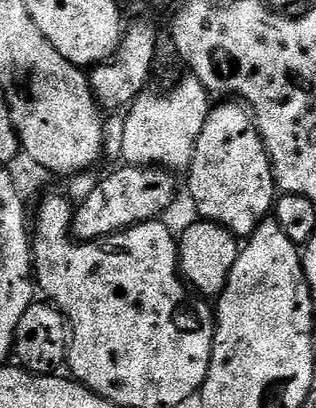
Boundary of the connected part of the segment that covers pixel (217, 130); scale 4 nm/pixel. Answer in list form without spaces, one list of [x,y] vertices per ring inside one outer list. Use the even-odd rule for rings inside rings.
[[[219,102],[210,109],[208,117],[205,118],[201,136],[196,142],[189,174],[191,177],[188,178],[185,188],[196,203],[200,217],[228,228],[237,238],[251,236],[260,222],[272,215],[277,199],[277,185],[271,169],[271,159],[267,157],[267,152],[263,149],[263,140],[259,137],[250,111],[242,103]]]

